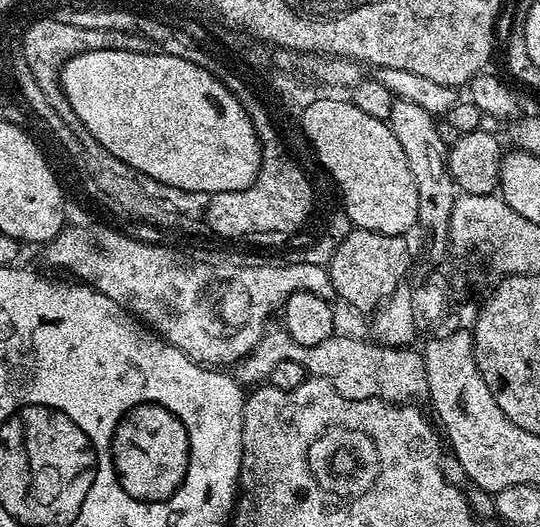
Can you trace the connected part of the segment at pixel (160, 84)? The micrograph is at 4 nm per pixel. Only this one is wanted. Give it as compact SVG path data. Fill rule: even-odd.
M90 51L82 52L64 61L62 66L62 86L65 98L71 107L71 113L81 119L82 125L94 135L107 150L118 160L132 166L136 171L149 175L160 183L177 186L178 189L199 191L201 193L215 193L217 191L237 191L246 189L254 181L260 168L260 142L252 128L250 117L238 105L238 101L226 90L224 84L216 80L207 66L191 63L183 54L170 55L159 53L157 55L143 55L138 52L126 51Z

